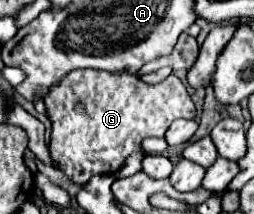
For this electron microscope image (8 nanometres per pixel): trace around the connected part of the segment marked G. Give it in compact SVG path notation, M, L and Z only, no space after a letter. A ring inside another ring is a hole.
M76 70L70 72L44 98L48 116L52 120L50 158L54 166L66 174L74 184L86 184L96 174L116 174L132 152L140 152L140 142L146 136L162 138L170 124L178 118L194 118L196 108L178 76L170 74L156 86L146 86L132 74L110 74L104 70Z

